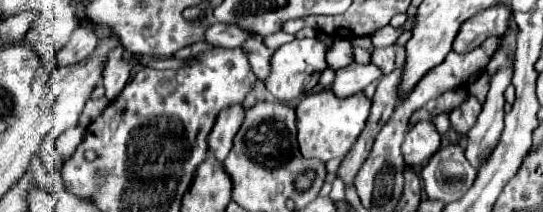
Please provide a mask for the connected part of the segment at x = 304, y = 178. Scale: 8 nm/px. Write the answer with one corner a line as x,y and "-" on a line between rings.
305,170
295,178
295,188
299,188
301,192
307,192
313,184
313,178
315,178
315,170

